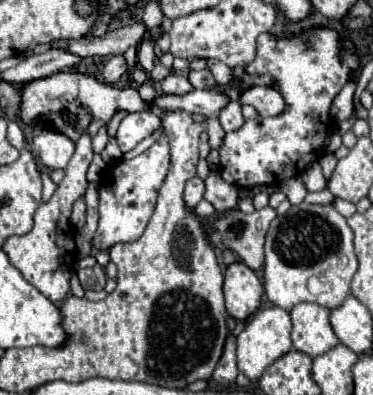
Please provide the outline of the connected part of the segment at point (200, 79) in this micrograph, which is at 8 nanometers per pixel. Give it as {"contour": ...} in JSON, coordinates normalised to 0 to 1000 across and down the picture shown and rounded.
{"contour":[[[547,175],[547,180],[504,180],[504,205],[525,225],[558,225],[574,215],[574,195]]]}

